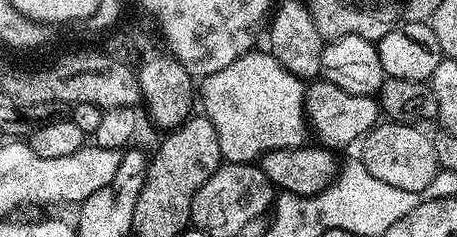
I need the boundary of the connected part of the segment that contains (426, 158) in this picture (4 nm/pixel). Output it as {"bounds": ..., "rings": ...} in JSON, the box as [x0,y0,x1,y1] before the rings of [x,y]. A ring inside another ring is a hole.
{"bounds":[360,122,440,191],"rings":[[[379,122],[360,143],[360,158],[368,173],[372,173],[376,181],[396,185],[396,189],[422,191],[440,169],[436,161],[434,139],[426,136],[422,130],[421,126],[409,123]]]}

